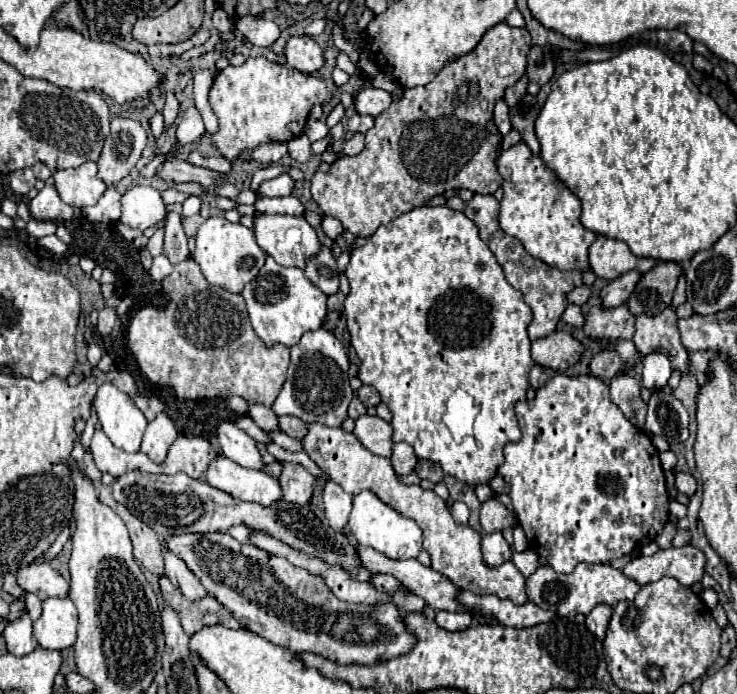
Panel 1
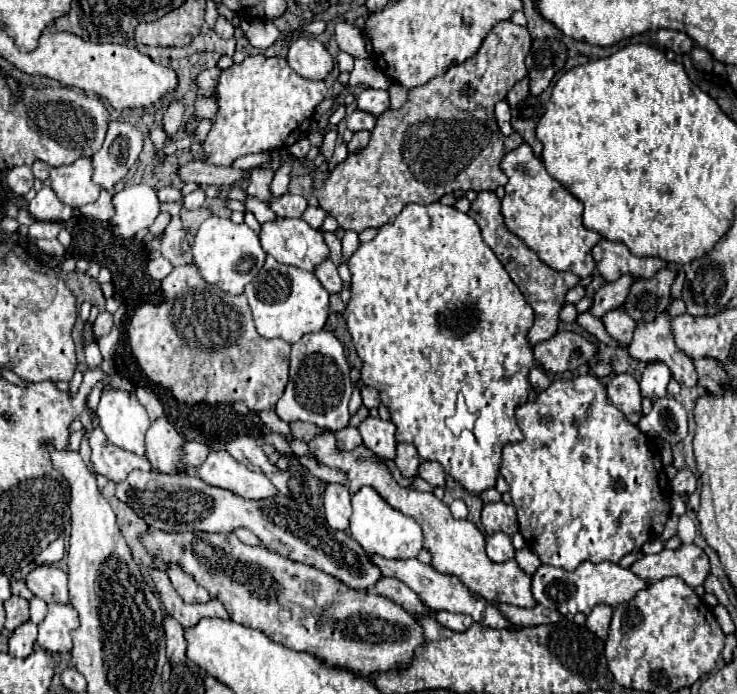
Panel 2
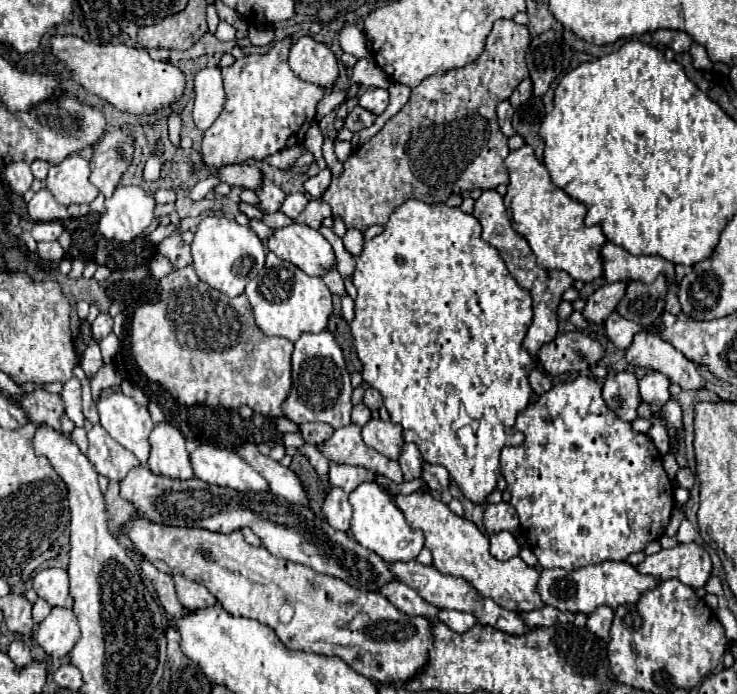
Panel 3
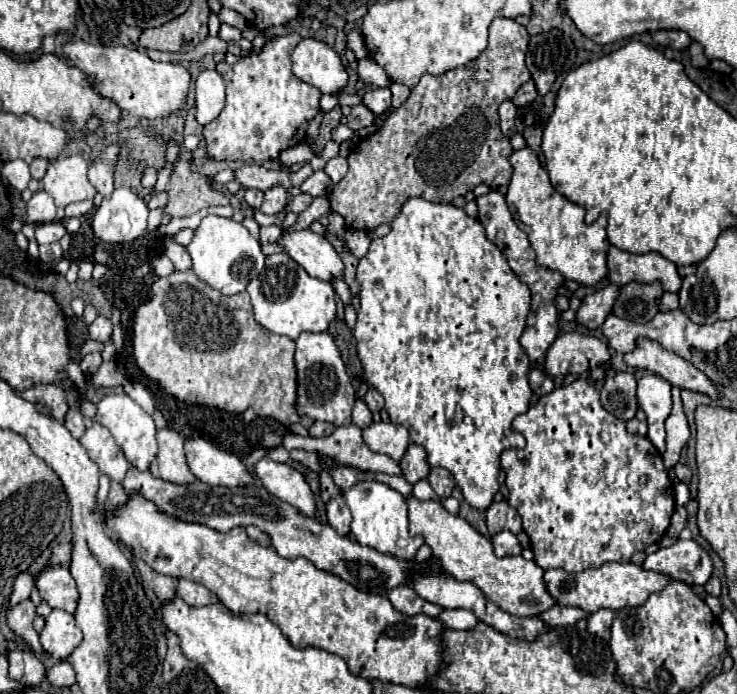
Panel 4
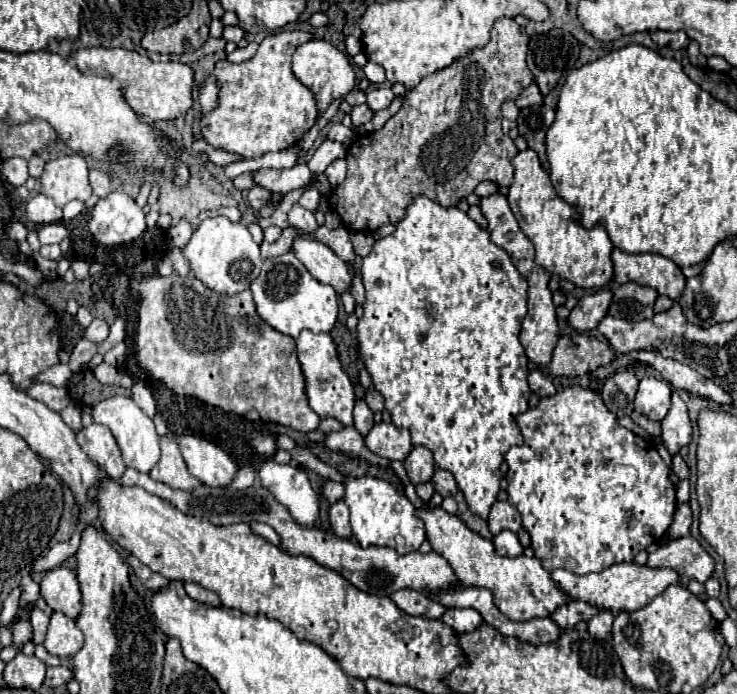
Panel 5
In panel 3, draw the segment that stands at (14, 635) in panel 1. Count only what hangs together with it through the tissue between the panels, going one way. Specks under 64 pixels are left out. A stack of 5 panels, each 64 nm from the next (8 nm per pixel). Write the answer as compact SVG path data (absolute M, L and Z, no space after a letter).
M14 640L14 642L10 644L10 648L8 648L8 656L10 656L12 662L16 664L16 670L22 670L22 668L26 668L28 664L34 662L28 644L22 642L22 640Z

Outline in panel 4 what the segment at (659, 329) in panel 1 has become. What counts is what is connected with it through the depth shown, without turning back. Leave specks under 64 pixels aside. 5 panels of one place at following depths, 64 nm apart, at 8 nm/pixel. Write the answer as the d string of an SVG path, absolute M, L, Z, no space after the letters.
M648 338L638 340L638 346L632 352L624 354L624 362L634 368L650 370L662 376L664 380L668 380L672 386L692 390L692 392L702 392L712 400L718 400L718 390L708 376L704 376L700 370L696 370L678 354L664 350L654 340L648 340Z

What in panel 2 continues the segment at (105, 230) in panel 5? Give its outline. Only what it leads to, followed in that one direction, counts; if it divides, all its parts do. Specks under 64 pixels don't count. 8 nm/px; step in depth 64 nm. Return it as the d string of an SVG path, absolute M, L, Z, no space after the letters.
M132 184L116 192L112 198L114 216L108 230L118 238L132 238L138 230L150 228L160 212L156 190L146 184Z

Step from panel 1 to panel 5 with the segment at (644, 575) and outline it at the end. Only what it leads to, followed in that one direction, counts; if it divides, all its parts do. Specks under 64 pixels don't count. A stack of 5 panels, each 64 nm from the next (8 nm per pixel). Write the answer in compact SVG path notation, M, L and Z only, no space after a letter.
M682 536L670 540L648 556L648 566L652 568L672 568L682 578L706 582L714 572L714 558L700 546L692 536Z

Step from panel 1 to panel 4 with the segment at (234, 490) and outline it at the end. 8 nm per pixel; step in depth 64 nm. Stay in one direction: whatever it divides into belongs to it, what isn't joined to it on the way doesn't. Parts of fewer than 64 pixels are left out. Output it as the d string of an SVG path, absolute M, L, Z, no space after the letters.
M192 438L184 442L184 452L192 474L208 486L240 486L252 484L254 478L238 456L216 448L204 438Z

